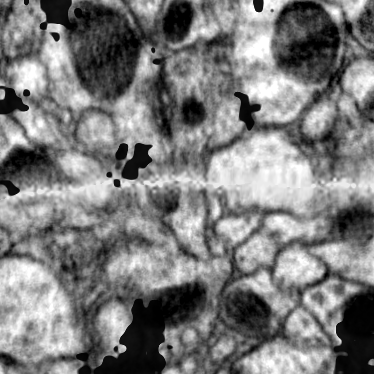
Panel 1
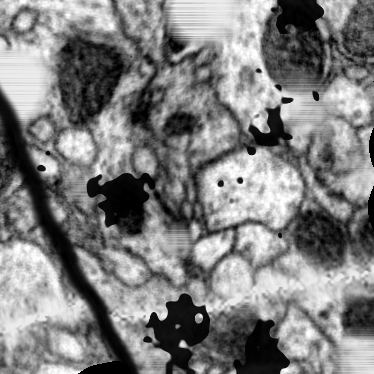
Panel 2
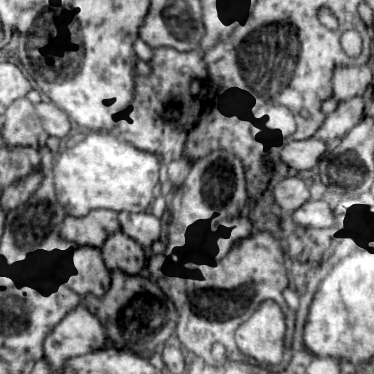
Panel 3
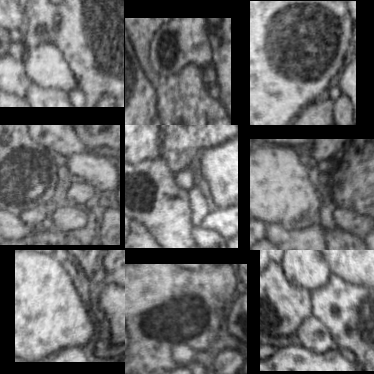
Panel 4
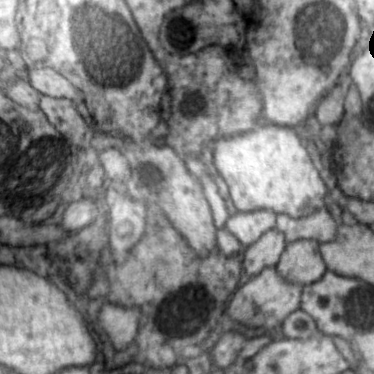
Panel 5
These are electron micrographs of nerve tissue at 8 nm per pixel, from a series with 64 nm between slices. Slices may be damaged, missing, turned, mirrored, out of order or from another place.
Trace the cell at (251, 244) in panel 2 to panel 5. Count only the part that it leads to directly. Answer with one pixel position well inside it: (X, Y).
(320, 225)

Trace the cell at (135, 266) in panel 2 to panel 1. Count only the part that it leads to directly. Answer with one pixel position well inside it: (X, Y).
(148, 229)

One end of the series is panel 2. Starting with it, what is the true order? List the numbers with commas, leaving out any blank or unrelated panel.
2, 3, 1, 4, 5

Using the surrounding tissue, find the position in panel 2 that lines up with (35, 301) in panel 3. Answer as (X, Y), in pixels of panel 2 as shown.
(336, 301)

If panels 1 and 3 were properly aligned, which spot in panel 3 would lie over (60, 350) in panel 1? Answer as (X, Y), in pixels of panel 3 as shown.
(319, 349)

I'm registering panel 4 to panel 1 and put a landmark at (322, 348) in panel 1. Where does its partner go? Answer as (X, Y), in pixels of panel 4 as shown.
(338, 360)

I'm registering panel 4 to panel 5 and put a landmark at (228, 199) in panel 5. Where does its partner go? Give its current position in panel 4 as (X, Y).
(209, 197)

